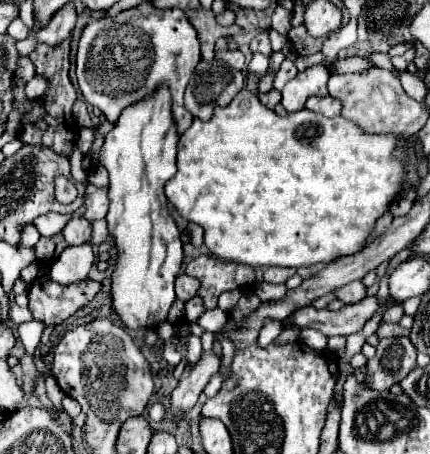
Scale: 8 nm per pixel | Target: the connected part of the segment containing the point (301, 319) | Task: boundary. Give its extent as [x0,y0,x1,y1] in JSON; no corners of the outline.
[294,296,380,336]

